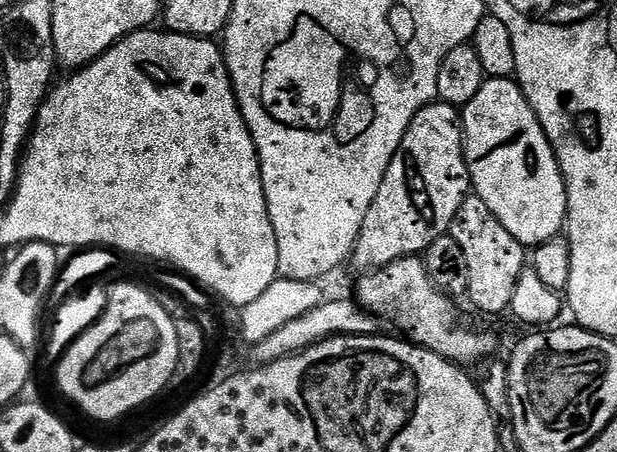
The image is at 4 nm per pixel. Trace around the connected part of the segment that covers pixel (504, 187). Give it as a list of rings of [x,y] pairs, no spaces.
[[[507,77],[486,79],[483,87],[479,87],[479,95],[463,107],[461,131],[465,135],[465,162],[472,192],[491,207],[491,215],[495,215],[495,219],[526,247],[547,243],[547,239],[558,236],[566,228],[569,216],[565,180],[555,151],[516,80]]]

